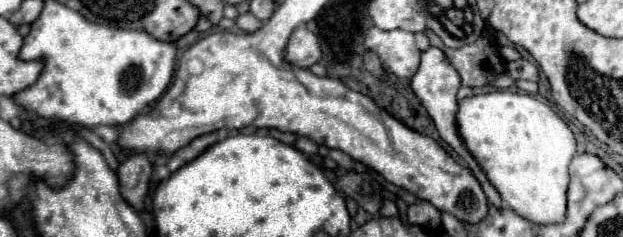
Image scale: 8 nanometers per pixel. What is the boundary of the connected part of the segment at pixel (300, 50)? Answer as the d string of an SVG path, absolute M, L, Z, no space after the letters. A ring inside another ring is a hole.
M304 26L296 28L288 40L288 46L284 50L284 58L292 62L292 66L298 68L310 68L320 60L320 44L318 38Z

